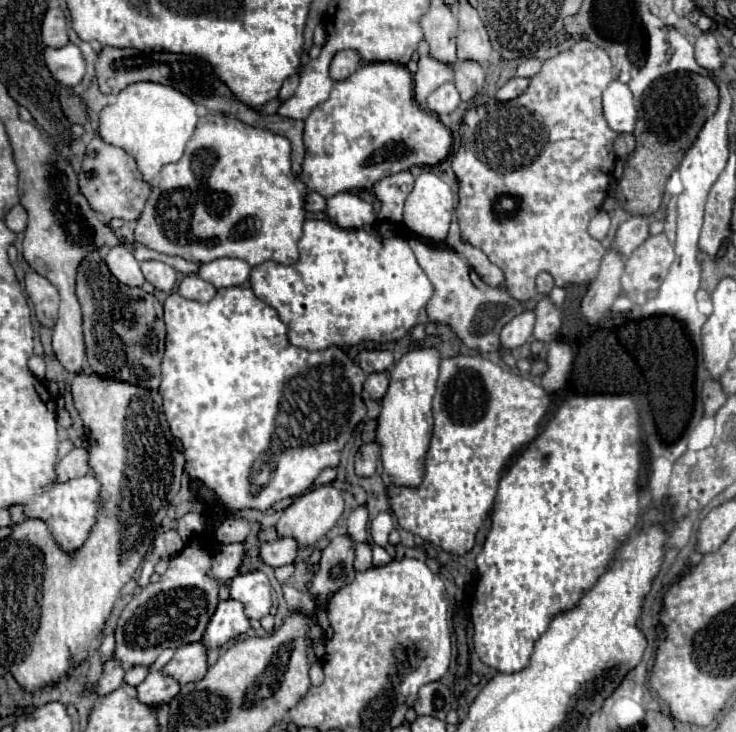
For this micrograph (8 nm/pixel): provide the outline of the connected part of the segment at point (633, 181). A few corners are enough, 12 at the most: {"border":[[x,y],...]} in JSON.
{"border":[[711,77],[653,81],[617,201],[659,209],[669,175],[717,111]]}

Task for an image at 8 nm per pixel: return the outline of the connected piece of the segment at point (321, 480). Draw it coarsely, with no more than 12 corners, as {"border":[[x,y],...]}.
{"border":[[336,468],[324,469],[312,488],[329,484],[336,479]]}

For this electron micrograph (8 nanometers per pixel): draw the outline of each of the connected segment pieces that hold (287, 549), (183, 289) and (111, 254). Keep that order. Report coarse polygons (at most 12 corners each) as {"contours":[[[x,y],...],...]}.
{"contours":[[[293,539],[263,543],[259,559],[269,567],[289,565],[297,557]],[[197,275],[181,279],[177,293],[193,301],[211,301],[215,287]],[[111,247],[105,263],[119,283],[145,283],[139,261],[125,247]]]}

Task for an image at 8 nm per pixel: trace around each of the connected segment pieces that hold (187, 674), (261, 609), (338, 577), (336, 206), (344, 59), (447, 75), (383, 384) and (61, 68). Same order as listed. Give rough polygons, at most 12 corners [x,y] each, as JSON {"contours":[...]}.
{"contours":[[[189,643],[161,667],[179,685],[203,679],[207,649]],[[261,573],[237,575],[229,597],[247,619],[271,609],[271,585]],[[337,535],[323,549],[311,581],[317,601],[345,585],[355,541]],[[353,193],[329,197],[335,225],[361,229],[377,219],[373,205]],[[339,51],[329,67],[333,81],[357,71],[361,59],[355,51]],[[421,51],[415,73],[415,101],[453,79],[453,67]],[[371,373],[365,391],[379,401],[389,385],[389,373]],[[75,45],[45,49],[45,65],[65,87],[85,75],[85,61]]]}

